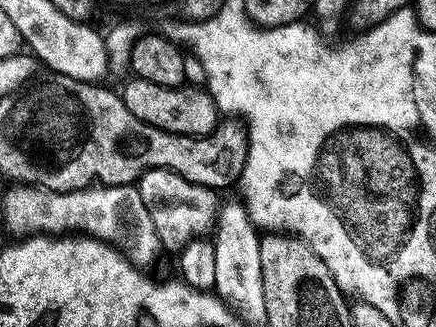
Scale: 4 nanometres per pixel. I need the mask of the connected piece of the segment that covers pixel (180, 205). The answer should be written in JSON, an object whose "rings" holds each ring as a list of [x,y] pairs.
{"rings":[[[149,169],[141,174],[138,188],[144,202],[152,209],[155,230],[158,231],[161,246],[167,252],[180,252],[192,240],[209,234],[217,222],[220,210],[219,194],[200,184],[190,183],[172,169]]]}

